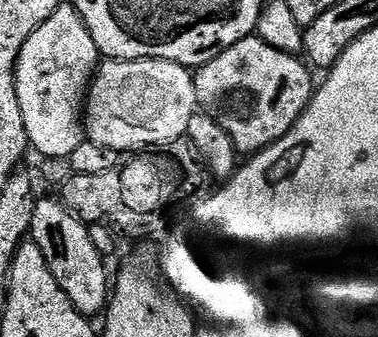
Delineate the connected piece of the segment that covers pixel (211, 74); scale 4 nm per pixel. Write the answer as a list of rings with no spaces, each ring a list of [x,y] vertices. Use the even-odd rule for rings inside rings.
[[[249,37],[195,72],[196,102],[201,112],[215,117],[230,133],[237,152],[255,153],[282,138],[308,108],[314,94],[311,73],[303,58]]]

